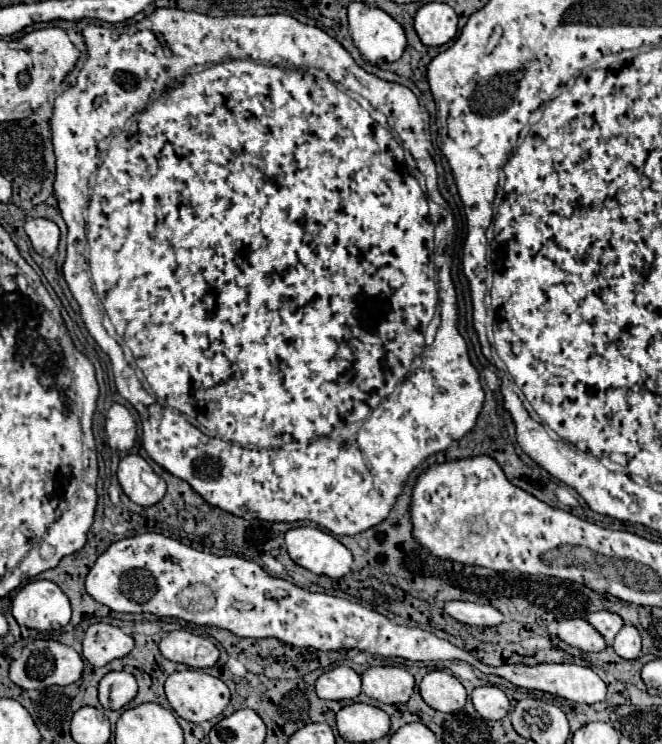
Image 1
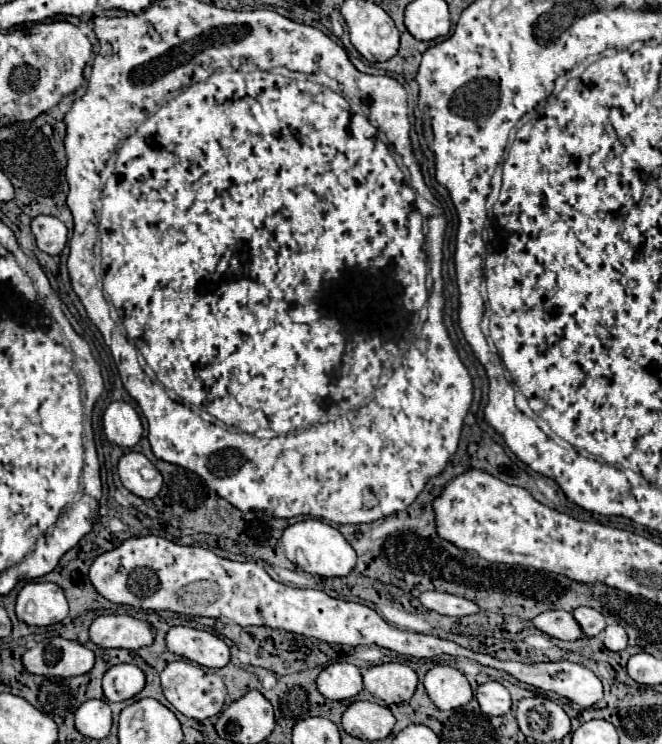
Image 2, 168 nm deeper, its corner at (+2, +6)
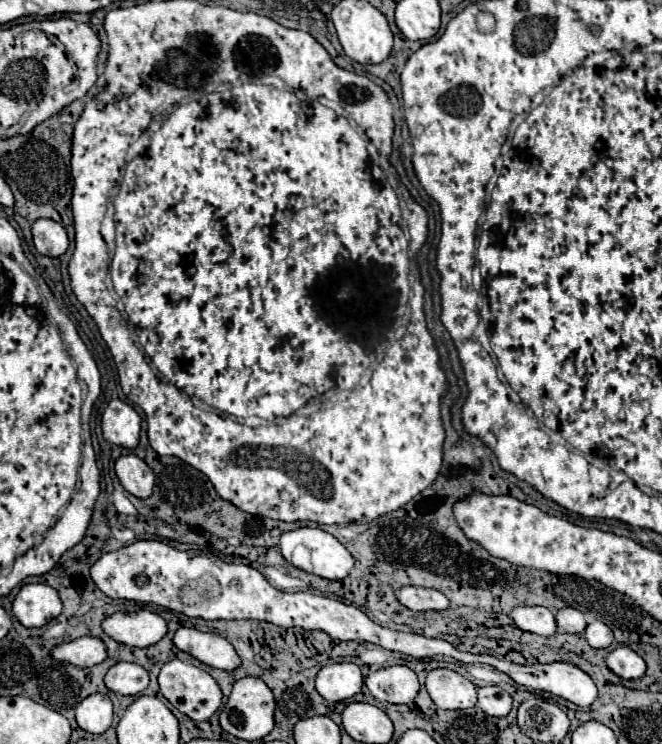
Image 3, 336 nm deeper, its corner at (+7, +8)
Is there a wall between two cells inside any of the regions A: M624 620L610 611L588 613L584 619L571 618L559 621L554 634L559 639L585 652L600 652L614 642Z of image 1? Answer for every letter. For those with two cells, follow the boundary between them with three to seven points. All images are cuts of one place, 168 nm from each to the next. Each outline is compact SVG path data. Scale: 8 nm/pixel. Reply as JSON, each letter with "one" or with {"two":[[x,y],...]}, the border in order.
{"A":{"two":[[585,617],[585,620],[607,644]]}}

